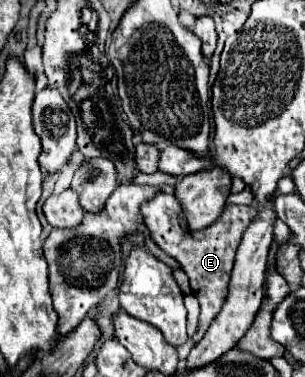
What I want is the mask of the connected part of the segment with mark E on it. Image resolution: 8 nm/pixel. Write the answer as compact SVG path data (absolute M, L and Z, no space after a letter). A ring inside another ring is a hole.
M158 193L158 197L152 197L142 205L142 217L146 227L150 229L150 237L164 249L168 255L178 259L182 263L182 269L190 277L192 293L200 301L200 323L198 331L194 333L194 341L200 341L210 327L210 323L220 313L226 295L228 295L228 283L230 273L234 267L234 255L238 249L238 243L242 239L242 233L250 225L250 221L256 217L256 209L248 205L230 205L224 209L224 213L206 229L202 231L188 231L184 211L174 195Z

